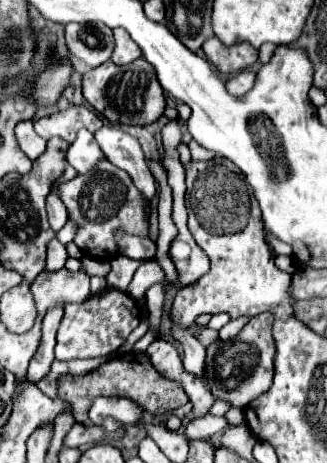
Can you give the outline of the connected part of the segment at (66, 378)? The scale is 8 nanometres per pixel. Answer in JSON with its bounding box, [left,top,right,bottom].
[57,351,189,425]

